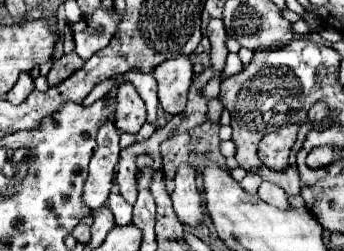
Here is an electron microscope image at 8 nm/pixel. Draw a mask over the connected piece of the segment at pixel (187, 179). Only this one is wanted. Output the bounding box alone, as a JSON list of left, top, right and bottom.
[171,164,203,228]

